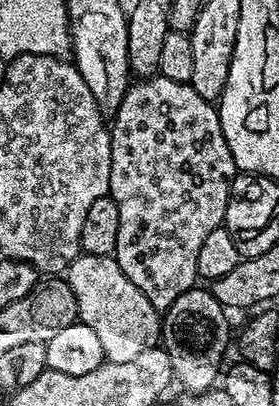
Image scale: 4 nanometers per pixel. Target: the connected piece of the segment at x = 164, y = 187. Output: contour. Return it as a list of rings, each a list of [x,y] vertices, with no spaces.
[[[158,73],[151,77],[141,78],[129,86],[128,92],[122,97],[122,105],[118,105],[118,109],[111,116],[110,130],[112,132],[112,148],[110,149],[108,194],[118,205],[118,245],[114,257],[122,269],[122,273],[126,273],[126,277],[130,277],[130,281],[134,281],[134,285],[138,285],[138,289],[142,289],[142,293],[146,293],[150,305],[154,305],[156,311],[163,313],[170,309],[170,305],[182,293],[197,286],[198,249],[202,249],[202,241],[206,241],[206,236],[215,227],[223,224],[228,194],[232,188],[232,181],[238,174],[238,168],[230,149],[226,145],[226,137],[222,133],[219,110],[213,104],[207,103],[202,97],[198,97],[198,93],[194,93],[191,83],[170,81]]]

